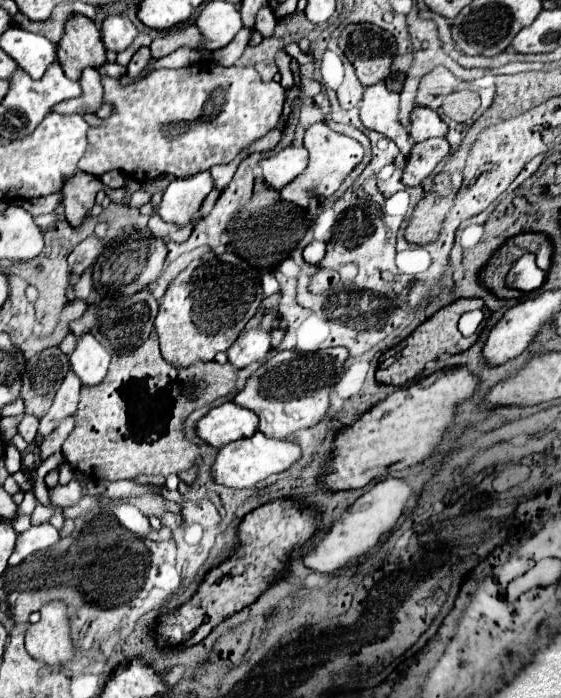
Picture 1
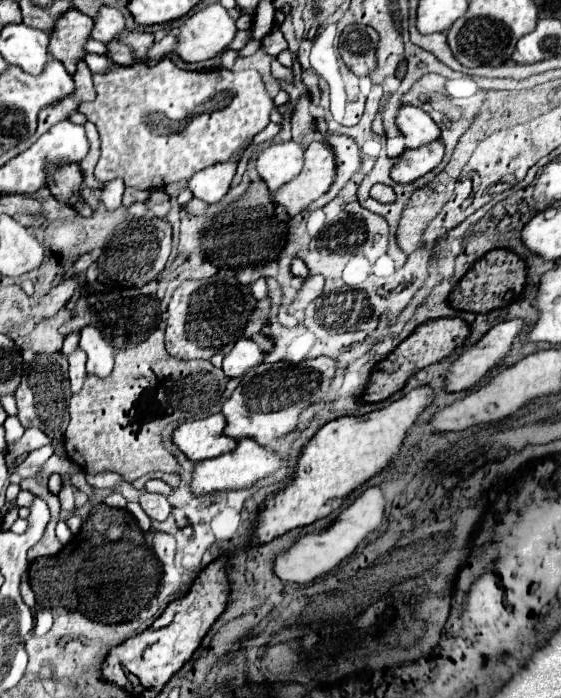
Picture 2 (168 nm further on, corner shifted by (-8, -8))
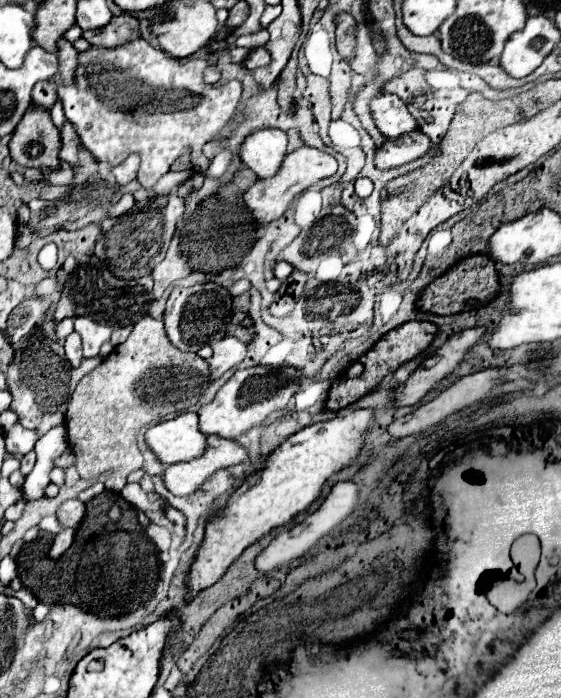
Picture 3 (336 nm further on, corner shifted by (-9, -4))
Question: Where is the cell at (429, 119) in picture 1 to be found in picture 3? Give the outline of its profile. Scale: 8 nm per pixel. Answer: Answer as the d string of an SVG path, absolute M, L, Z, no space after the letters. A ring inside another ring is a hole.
M380 94L372 100L372 116L378 130L388 136L404 136L404 132L418 130L416 118L408 112L406 104L394 94Z

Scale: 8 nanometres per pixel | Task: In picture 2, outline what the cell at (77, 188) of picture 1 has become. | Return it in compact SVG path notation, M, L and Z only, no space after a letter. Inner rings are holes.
M59 164L55 172L51 172L47 176L47 188L51 190L51 194L61 200L67 202L77 196L79 188L83 186L83 176L79 172L79 166L73 164Z

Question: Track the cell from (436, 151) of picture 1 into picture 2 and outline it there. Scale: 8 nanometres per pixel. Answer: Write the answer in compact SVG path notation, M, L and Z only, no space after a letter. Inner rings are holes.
M439 140L423 144L419 148L407 148L399 158L393 160L391 178L399 184L417 180L419 176L433 170L443 160L445 148Z

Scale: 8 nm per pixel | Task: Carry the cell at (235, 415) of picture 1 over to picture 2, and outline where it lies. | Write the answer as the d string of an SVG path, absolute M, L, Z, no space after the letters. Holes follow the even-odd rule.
M221 414L183 422L179 428L173 430L171 442L191 462L201 462L201 460L221 456L235 448L235 440L223 436L223 422L225 420Z

